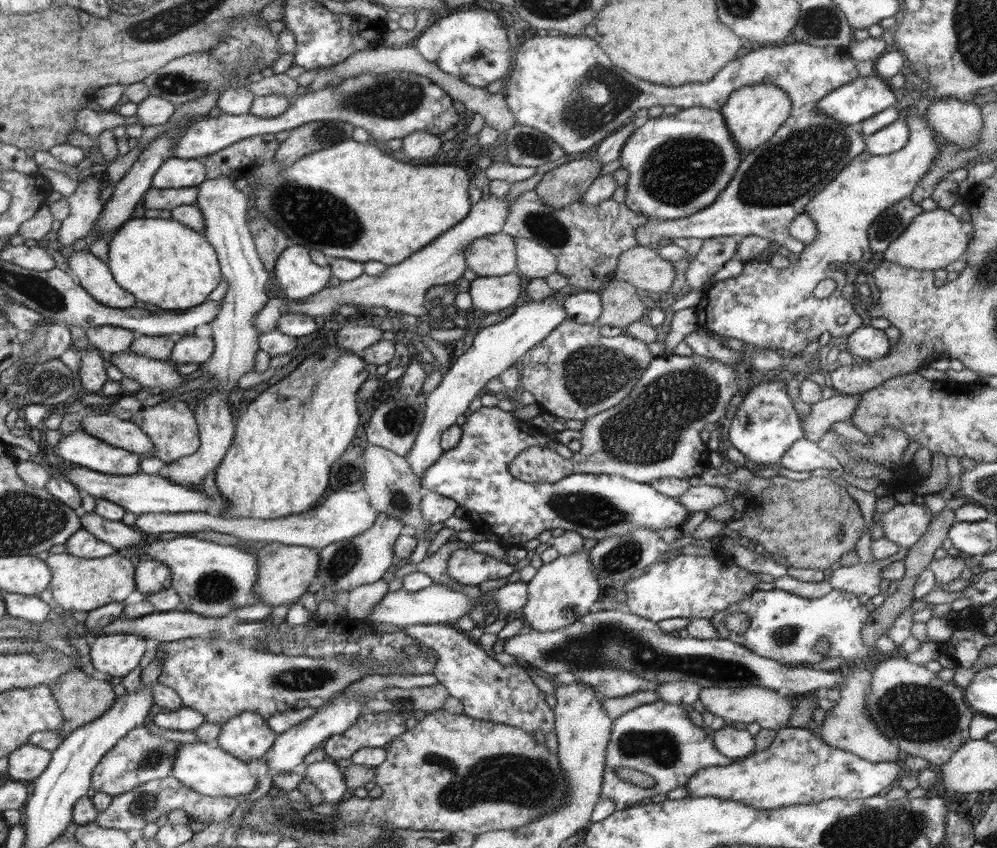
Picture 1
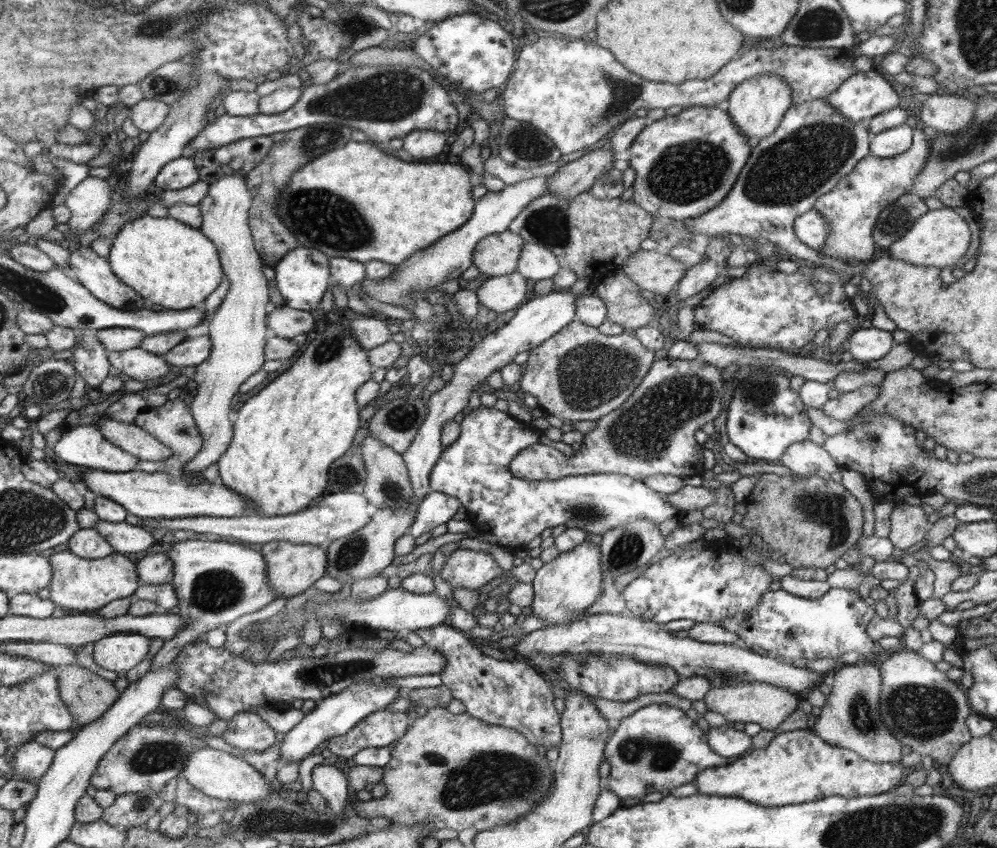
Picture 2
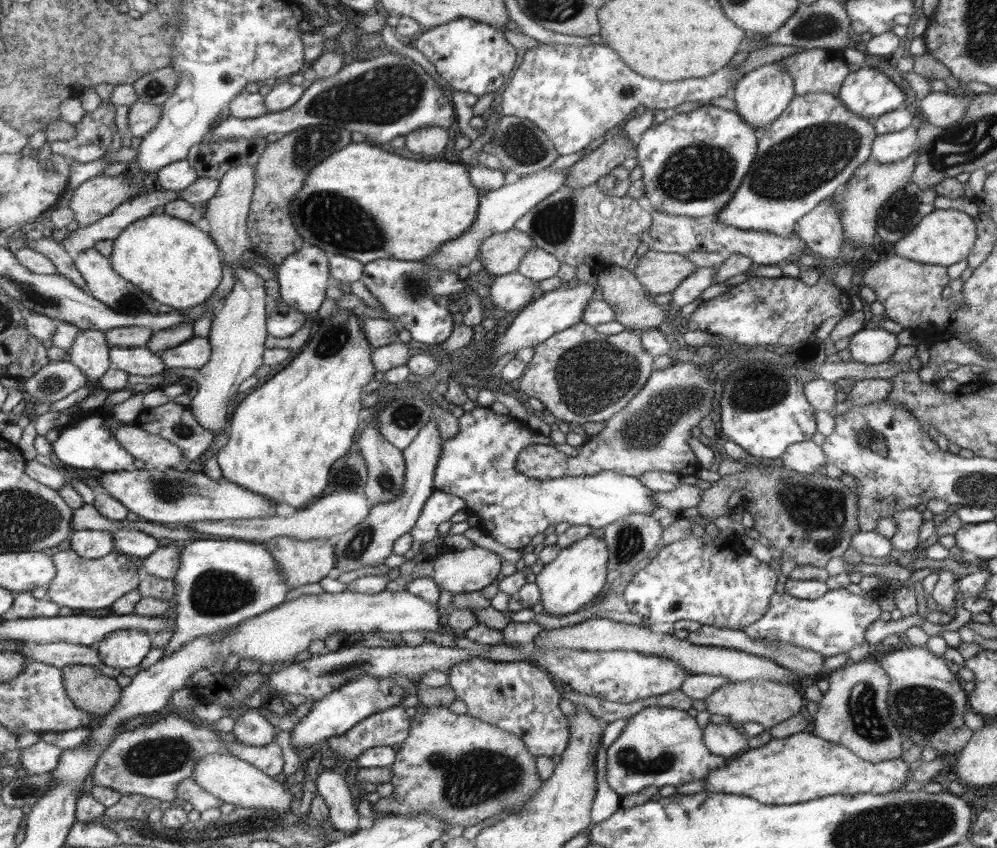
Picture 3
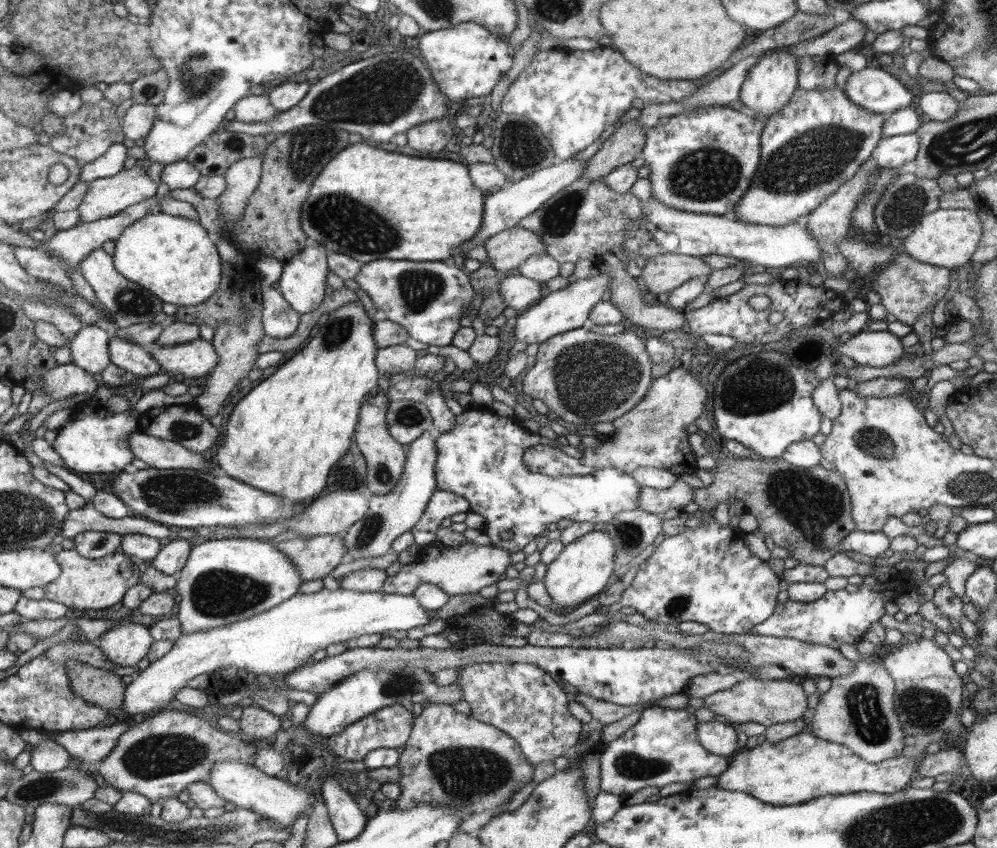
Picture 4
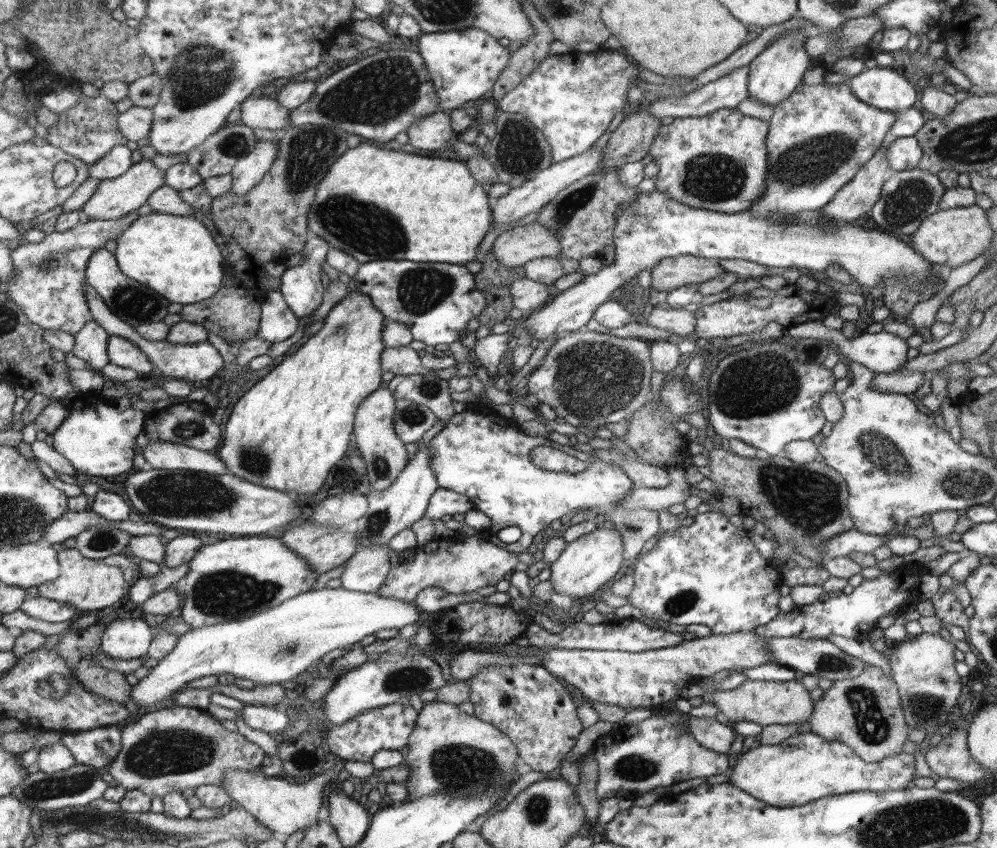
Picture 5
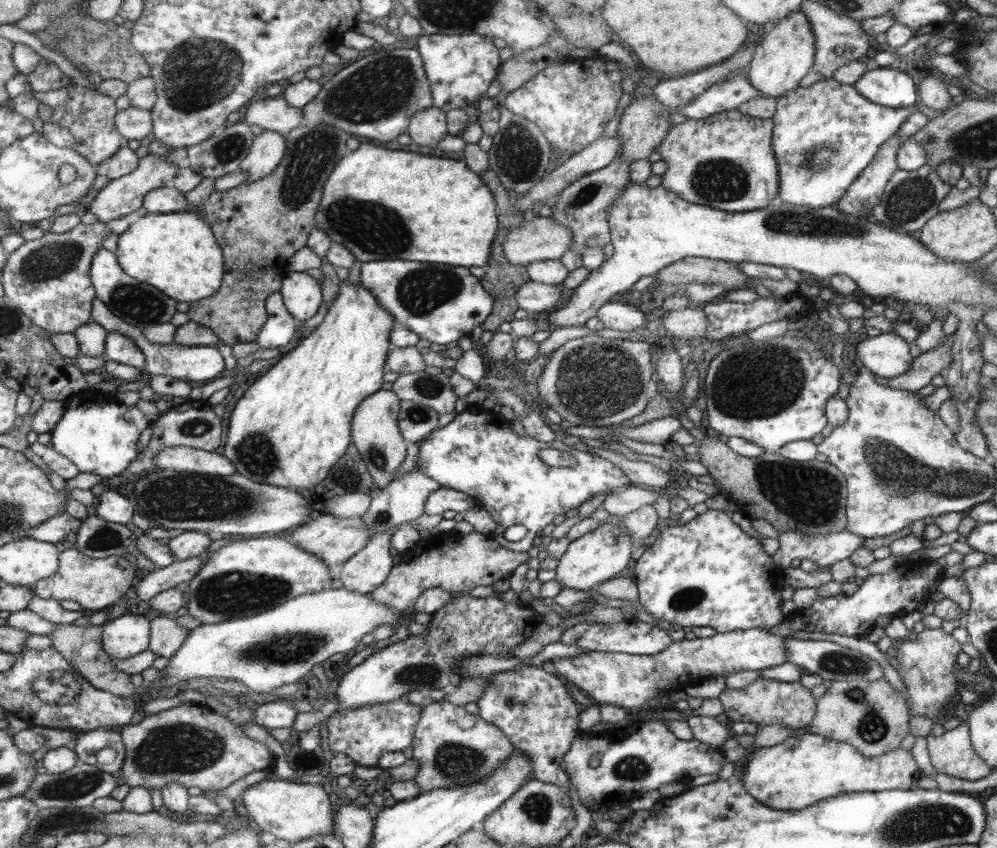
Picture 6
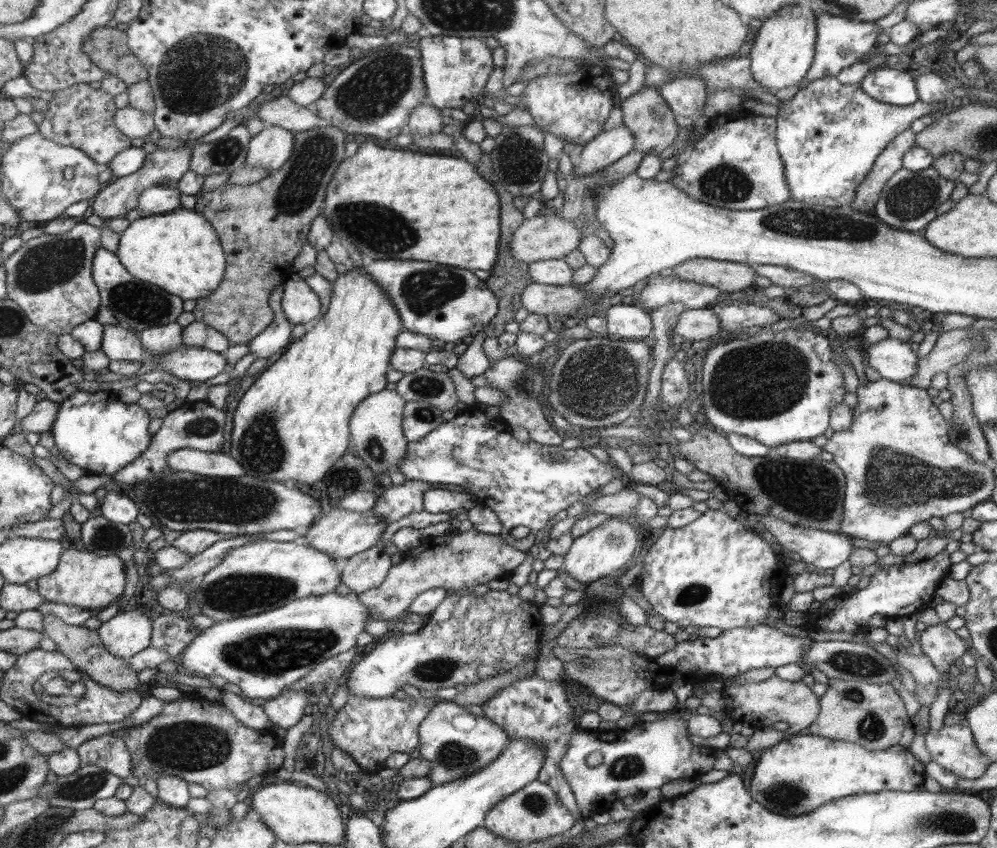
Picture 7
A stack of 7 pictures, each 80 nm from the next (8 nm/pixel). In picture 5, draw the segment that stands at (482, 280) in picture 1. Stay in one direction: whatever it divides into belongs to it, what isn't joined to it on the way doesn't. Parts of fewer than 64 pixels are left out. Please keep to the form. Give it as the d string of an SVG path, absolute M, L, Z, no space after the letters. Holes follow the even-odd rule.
M525 276L514 279L510 284L509 291L514 307L526 315L532 314L537 309L544 308L544 305L552 302L547 284L530 280Z

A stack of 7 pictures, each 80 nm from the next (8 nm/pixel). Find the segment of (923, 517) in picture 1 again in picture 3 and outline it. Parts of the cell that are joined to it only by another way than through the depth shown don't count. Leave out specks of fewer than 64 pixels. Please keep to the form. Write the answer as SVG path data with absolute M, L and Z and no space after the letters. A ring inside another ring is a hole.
M904 509L894 516L897 531L891 538L894 554L903 554L917 549L918 534L924 518L922 512L914 509Z

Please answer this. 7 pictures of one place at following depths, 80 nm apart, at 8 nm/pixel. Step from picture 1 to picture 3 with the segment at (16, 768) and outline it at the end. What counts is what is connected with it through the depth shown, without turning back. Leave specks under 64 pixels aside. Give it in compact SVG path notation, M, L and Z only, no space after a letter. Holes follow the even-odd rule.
M40 740L30 747L21 749L15 756L20 757L21 767L28 775L42 774L57 768L62 751L57 746Z

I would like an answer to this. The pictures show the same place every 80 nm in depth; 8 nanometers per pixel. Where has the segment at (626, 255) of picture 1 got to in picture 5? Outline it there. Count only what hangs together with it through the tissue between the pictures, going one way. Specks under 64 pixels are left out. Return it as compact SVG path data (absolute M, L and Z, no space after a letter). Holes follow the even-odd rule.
M675 256L660 260L651 268L653 291L671 291L684 285L698 285L727 273L716 260L698 256Z

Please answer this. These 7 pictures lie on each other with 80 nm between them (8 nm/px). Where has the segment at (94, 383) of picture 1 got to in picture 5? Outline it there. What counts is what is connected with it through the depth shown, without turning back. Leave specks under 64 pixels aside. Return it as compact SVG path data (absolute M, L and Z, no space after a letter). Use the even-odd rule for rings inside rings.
M90 319L86 326L75 335L75 347L72 354L88 362L90 369L102 370L108 362L107 343L109 335L102 326Z

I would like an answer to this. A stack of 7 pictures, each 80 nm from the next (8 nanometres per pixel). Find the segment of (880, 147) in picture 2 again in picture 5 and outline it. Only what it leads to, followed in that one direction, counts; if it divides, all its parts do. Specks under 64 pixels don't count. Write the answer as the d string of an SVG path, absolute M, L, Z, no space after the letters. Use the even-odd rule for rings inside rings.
M915 136L894 139L885 152L889 167L896 171L916 168L918 161L923 157L922 147Z

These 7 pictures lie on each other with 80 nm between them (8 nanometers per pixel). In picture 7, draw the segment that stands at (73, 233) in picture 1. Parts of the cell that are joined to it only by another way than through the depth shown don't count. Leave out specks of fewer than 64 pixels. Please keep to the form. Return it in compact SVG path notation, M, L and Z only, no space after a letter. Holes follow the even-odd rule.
M185 144L183 147L177 147L176 149L158 148L154 152L148 153L140 170L128 176L117 177L110 184L103 186L104 190L100 190L94 196L94 203L92 204L93 213L106 220L124 217L129 210L138 208L141 192L144 192L147 188L177 184L186 174L186 171L190 169L192 147L193 145L191 144Z

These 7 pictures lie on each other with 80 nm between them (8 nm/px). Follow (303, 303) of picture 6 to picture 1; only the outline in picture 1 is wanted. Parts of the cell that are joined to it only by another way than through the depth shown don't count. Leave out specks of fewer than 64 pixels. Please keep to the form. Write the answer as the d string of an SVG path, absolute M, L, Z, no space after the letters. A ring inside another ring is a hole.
M290 242L273 268L276 294L290 302L300 302L320 292L332 276L328 260L329 256L319 250Z

